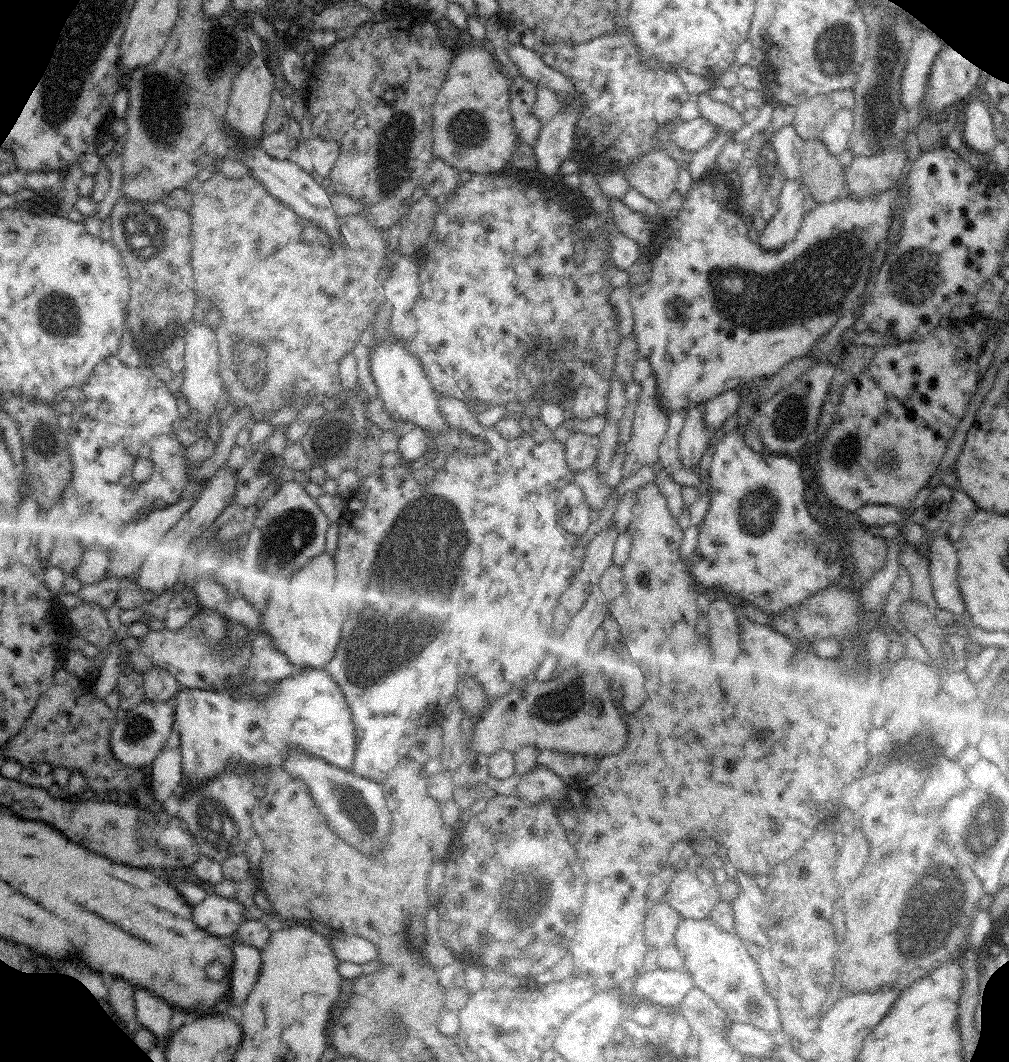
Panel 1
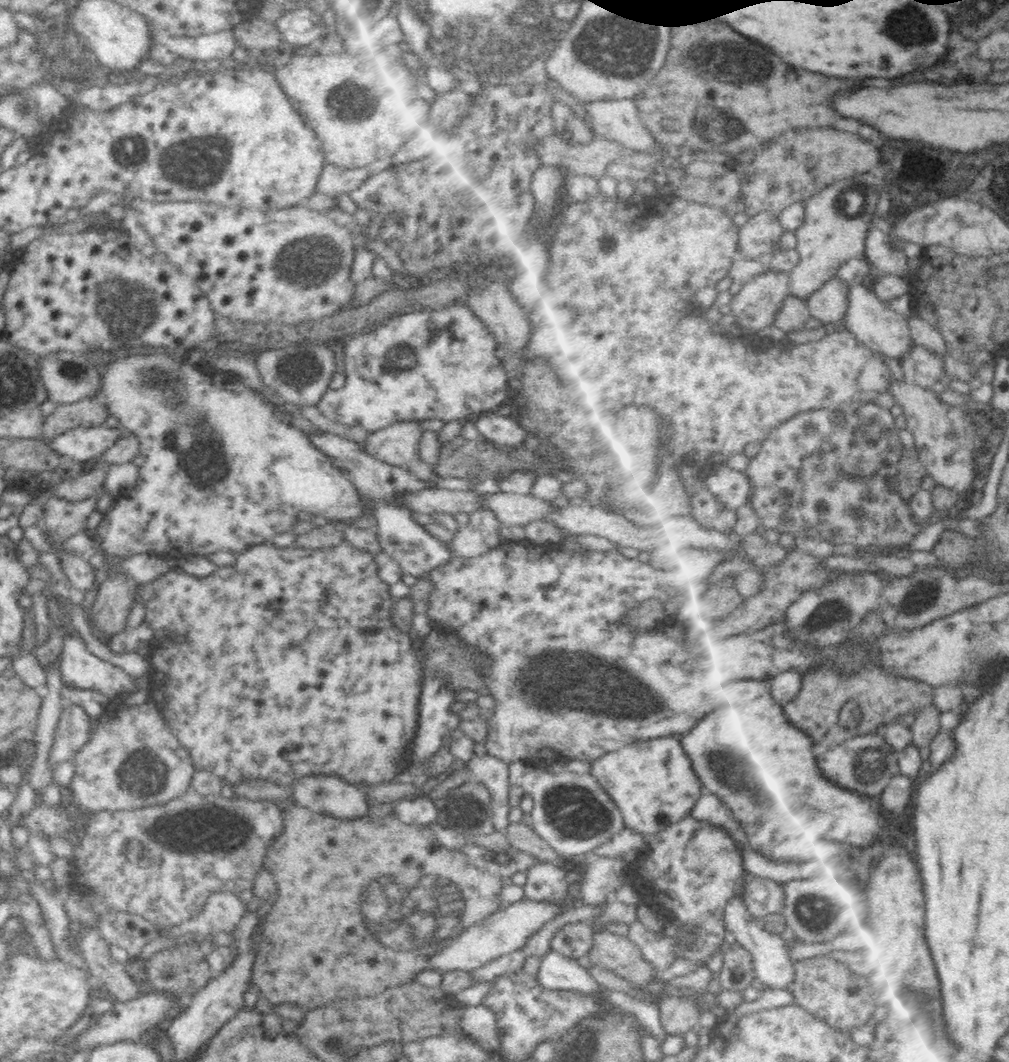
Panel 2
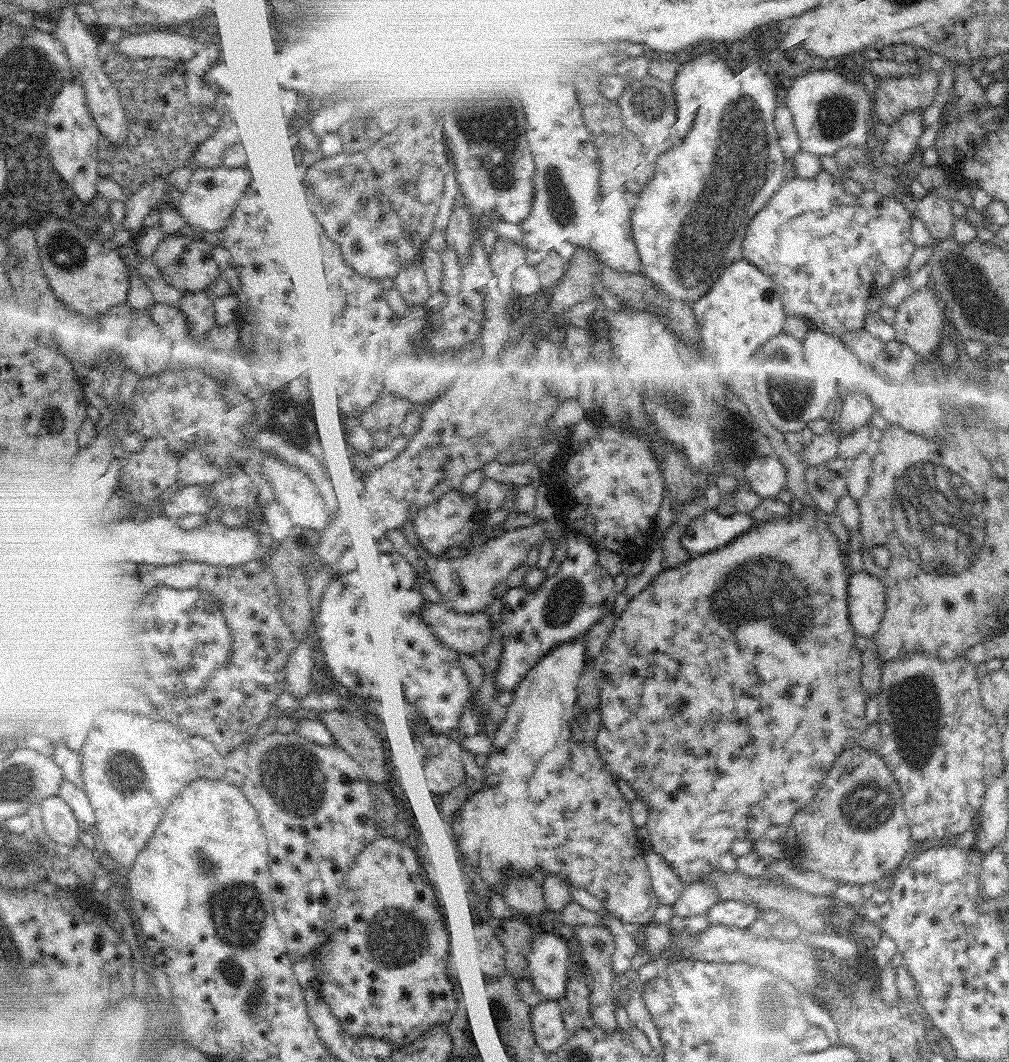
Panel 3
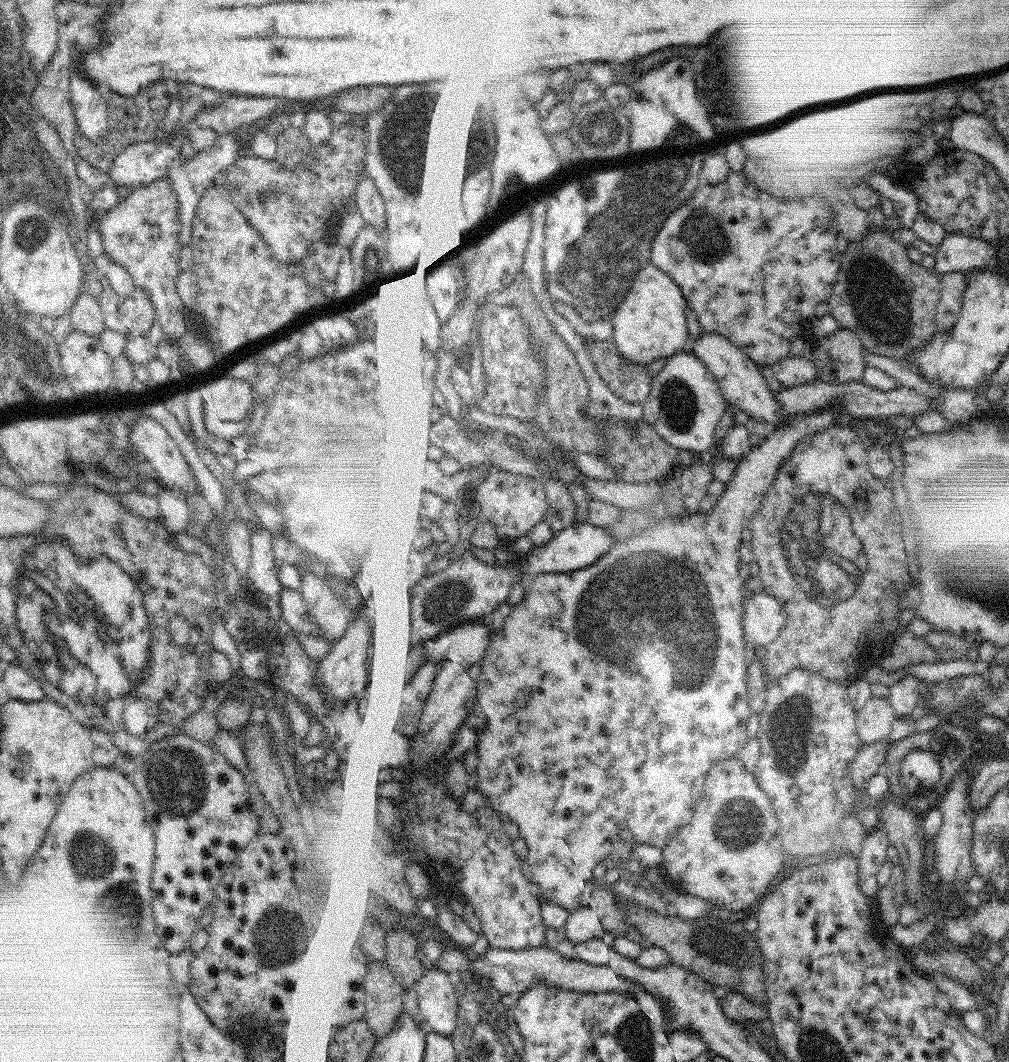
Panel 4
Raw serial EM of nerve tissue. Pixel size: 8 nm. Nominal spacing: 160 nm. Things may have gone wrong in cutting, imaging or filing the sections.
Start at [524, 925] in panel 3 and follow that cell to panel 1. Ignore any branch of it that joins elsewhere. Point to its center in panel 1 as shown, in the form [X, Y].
[823, 176]

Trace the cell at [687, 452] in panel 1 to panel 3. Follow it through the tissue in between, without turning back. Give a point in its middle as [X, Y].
[468, 632]

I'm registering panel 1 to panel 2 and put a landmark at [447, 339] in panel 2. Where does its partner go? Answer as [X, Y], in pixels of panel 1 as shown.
[765, 566]

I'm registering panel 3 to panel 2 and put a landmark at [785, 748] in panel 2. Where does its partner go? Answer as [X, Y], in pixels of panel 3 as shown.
[685, 180]

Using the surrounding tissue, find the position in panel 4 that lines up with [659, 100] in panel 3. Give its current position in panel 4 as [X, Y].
[621, 129]

